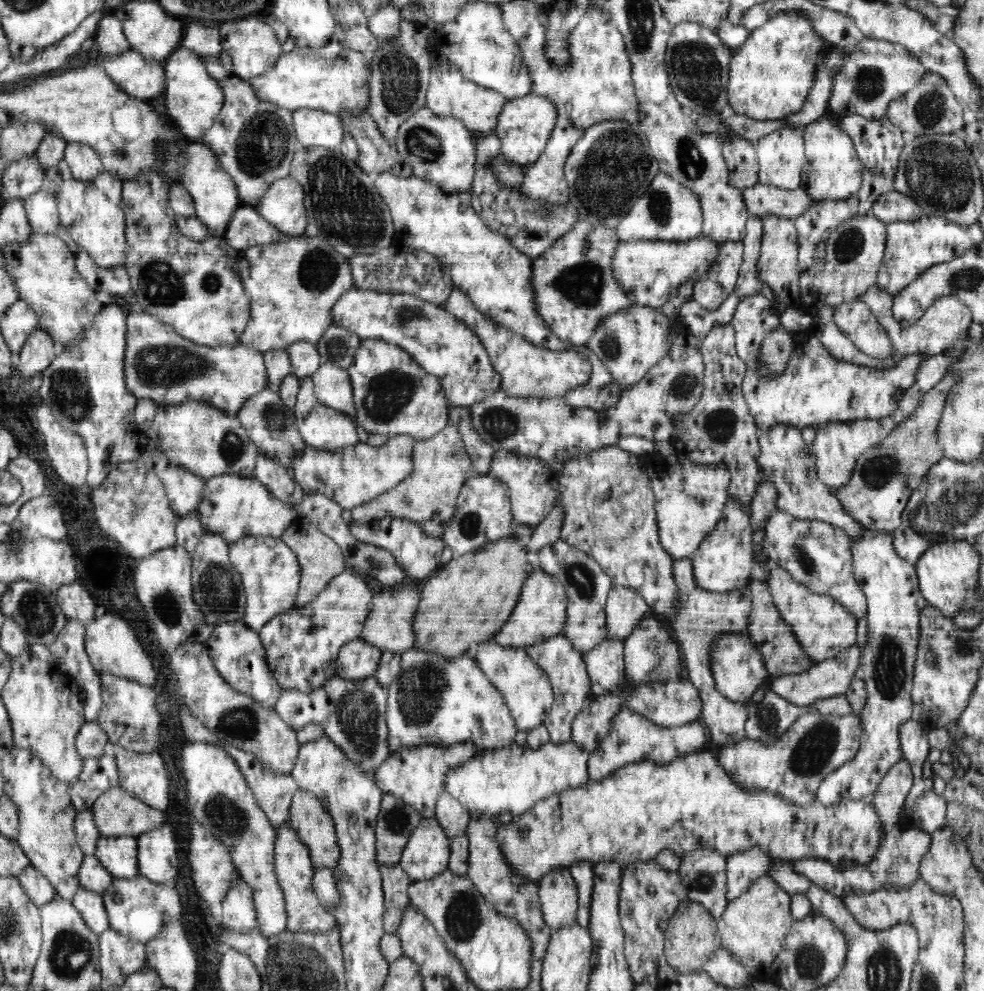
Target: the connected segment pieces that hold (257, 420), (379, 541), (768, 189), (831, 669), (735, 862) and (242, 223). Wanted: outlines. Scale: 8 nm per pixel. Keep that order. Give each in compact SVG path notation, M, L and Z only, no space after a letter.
M268 388L251 396L236 414L259 453L264 453L286 468L293 468L307 445L300 434L293 409L282 400L278 392Z
M394 517L384 518L380 523L362 528L350 523L350 531L358 540L388 550L392 558L396 559L396 563L402 567L404 574L413 581L422 582L440 568L440 555L445 542L442 538L436 540L436 537L428 536L410 520Z
M755 184L752 188L743 189L747 211L752 216L776 215L784 218L798 218L803 215L813 204L813 198L800 186L794 190L786 190L772 185Z
M858 645L851 646L834 659L822 660L816 662L808 671L799 675L780 675L771 678L767 685L772 689L772 693L788 699L791 703L804 707L806 704L812 704L816 699L834 697L838 694L844 694L848 688L849 682L860 676L859 664L862 650Z
M758 847L730 855L726 860L726 900L742 896L756 878L766 876L772 857Z
M242 205L233 214L222 238L230 246L243 252L258 244L270 244L274 240L280 240L281 235L258 211Z

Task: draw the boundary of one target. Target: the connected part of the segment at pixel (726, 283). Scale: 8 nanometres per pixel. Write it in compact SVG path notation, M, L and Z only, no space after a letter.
M723 242L720 244L720 255L717 256L709 277L721 284L726 294L732 294L736 288L740 264L742 264L743 244L739 242Z

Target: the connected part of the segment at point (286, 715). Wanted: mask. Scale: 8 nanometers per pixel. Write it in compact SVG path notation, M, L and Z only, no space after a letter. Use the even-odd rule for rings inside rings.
M336 675L310 692L283 689L274 705L279 715L295 730L308 722L320 724L323 732L340 747L346 759L362 767L370 779L378 767L391 755L388 745L387 689L375 676L364 680L347 680Z

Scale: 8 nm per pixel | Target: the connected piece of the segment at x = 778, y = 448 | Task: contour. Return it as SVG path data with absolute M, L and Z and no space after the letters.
M776 424L769 431L760 433L759 446L759 481L767 479L774 484L778 492L777 511L788 512L800 520L832 524L844 530L852 543L866 532L864 525L848 515L835 492L818 479L815 456L802 439L800 428L793 424Z

